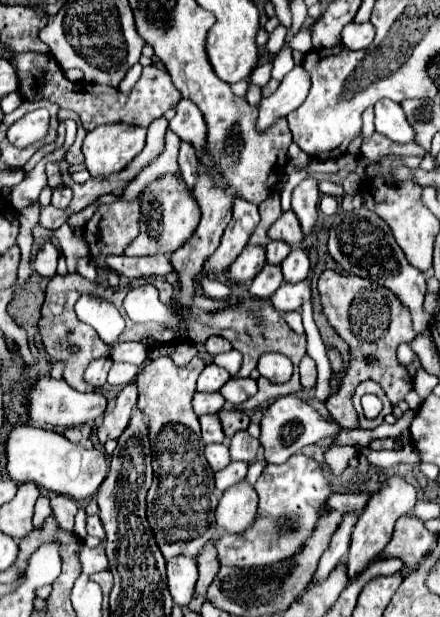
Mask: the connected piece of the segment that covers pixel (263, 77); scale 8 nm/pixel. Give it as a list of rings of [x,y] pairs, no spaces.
[[[270,62],[258,66],[258,68],[252,72],[252,76],[250,76],[250,84],[256,84],[256,86],[264,88],[264,84],[270,82],[270,70],[272,70],[272,64],[270,64]]]

